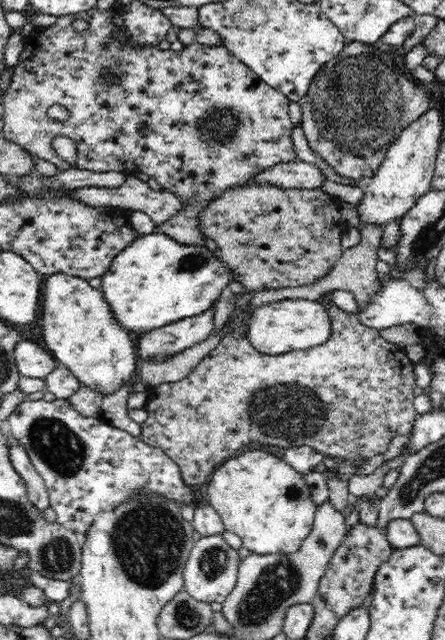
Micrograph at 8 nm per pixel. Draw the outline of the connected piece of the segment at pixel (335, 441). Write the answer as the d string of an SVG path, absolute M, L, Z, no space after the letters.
M332 305L327 309L328 318L331 320L331 335L322 344L317 347L310 347L306 350L300 349L288 351L281 355L263 355L254 350L250 345L248 337L244 332L231 332L221 337L221 341L217 347L210 351L183 379L175 383L162 383L158 386L150 387L147 391L148 401L145 412L148 414L147 420L141 425L142 433L139 437L145 443L151 444L153 447L166 450L166 455L174 460L182 472L183 481L188 485L199 485L210 479L212 472L224 463L225 459L231 459L231 455L236 452L243 451L245 445L251 443L261 443L267 445L275 445L281 449L299 447L307 445L324 456L331 456L334 459L348 459L354 457L354 460L360 456L370 456L384 454L387 451L389 442L397 436L406 435L414 429L414 423L418 414L413 407L415 402L415 366L407 357L405 349L387 341L380 333L359 319L357 313L343 311L343 308Z

